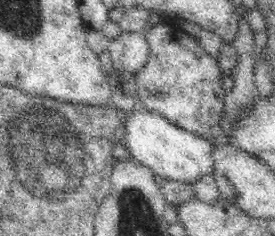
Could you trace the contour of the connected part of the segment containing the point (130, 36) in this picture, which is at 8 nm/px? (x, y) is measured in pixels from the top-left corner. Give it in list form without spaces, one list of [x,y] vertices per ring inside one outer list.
[[[122,32],[110,40],[108,52],[117,74],[123,72],[136,77],[148,61],[148,43],[142,32]]]

